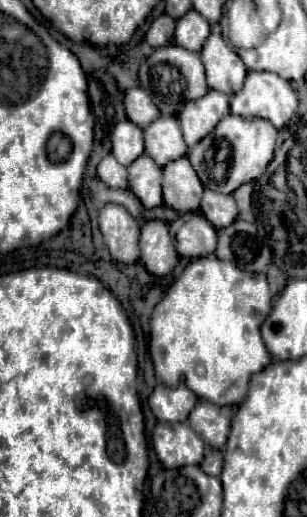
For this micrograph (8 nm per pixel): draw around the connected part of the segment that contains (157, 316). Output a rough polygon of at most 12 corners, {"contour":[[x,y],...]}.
{"contour":[[213,254],[151,314],[157,378],[239,404],[271,362],[265,274]]}

